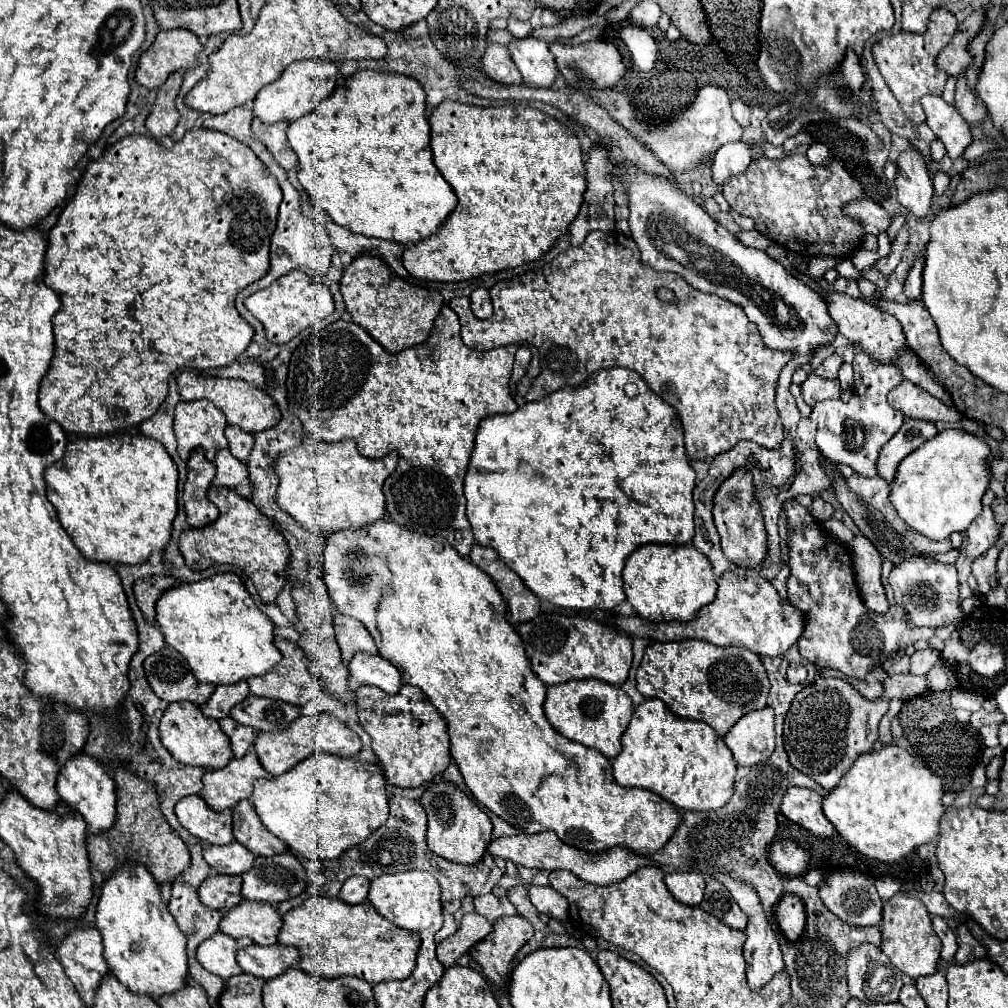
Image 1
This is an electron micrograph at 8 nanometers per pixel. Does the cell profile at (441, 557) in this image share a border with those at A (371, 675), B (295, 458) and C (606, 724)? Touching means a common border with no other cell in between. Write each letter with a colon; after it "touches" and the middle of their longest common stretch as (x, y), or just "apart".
A: touches (393, 665)
B: touches (361, 526)
C: touches (564, 735)

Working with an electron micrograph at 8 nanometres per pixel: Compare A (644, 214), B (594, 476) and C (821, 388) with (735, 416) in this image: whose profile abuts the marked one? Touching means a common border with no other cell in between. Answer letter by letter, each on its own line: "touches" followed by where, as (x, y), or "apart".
A: touches (711, 293)
B: touches (645, 383)
C: apart

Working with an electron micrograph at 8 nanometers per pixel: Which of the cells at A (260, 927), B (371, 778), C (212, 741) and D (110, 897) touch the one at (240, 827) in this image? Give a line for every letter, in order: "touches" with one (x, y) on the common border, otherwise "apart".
A: apart
B: touches (267, 826)
C: apart
D: apart

